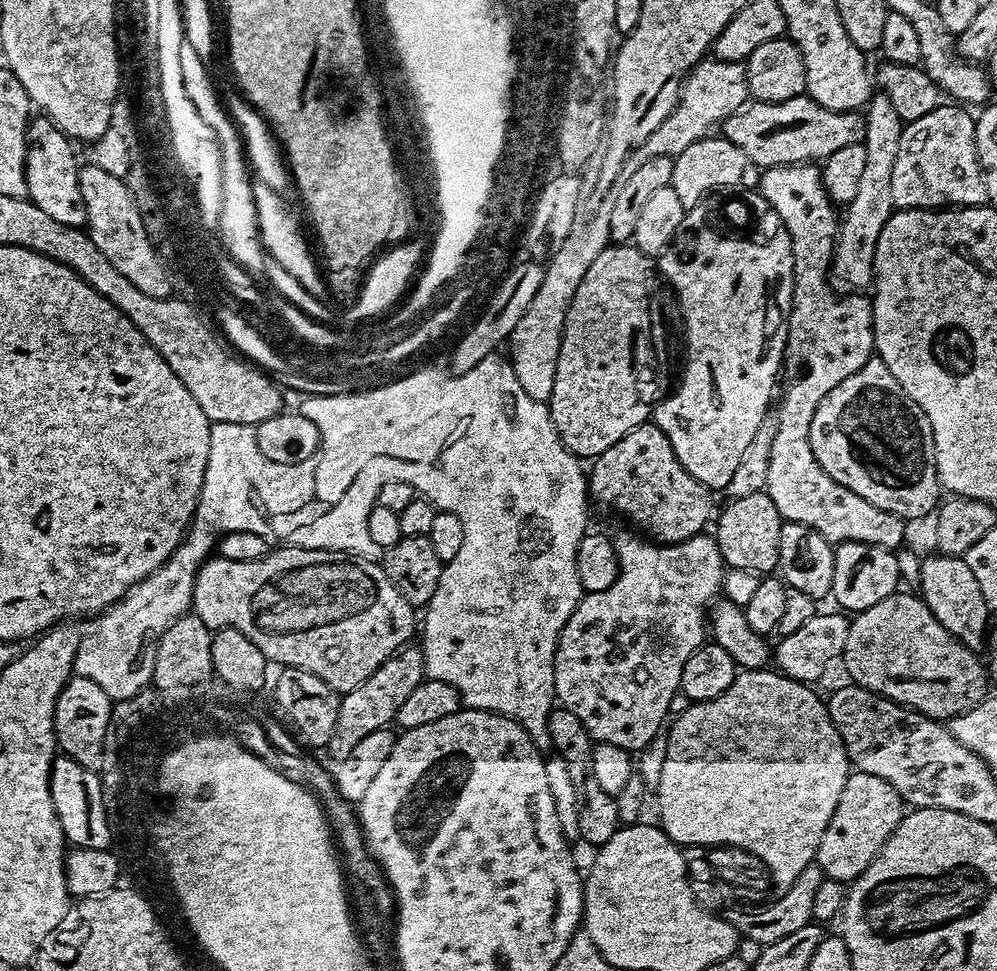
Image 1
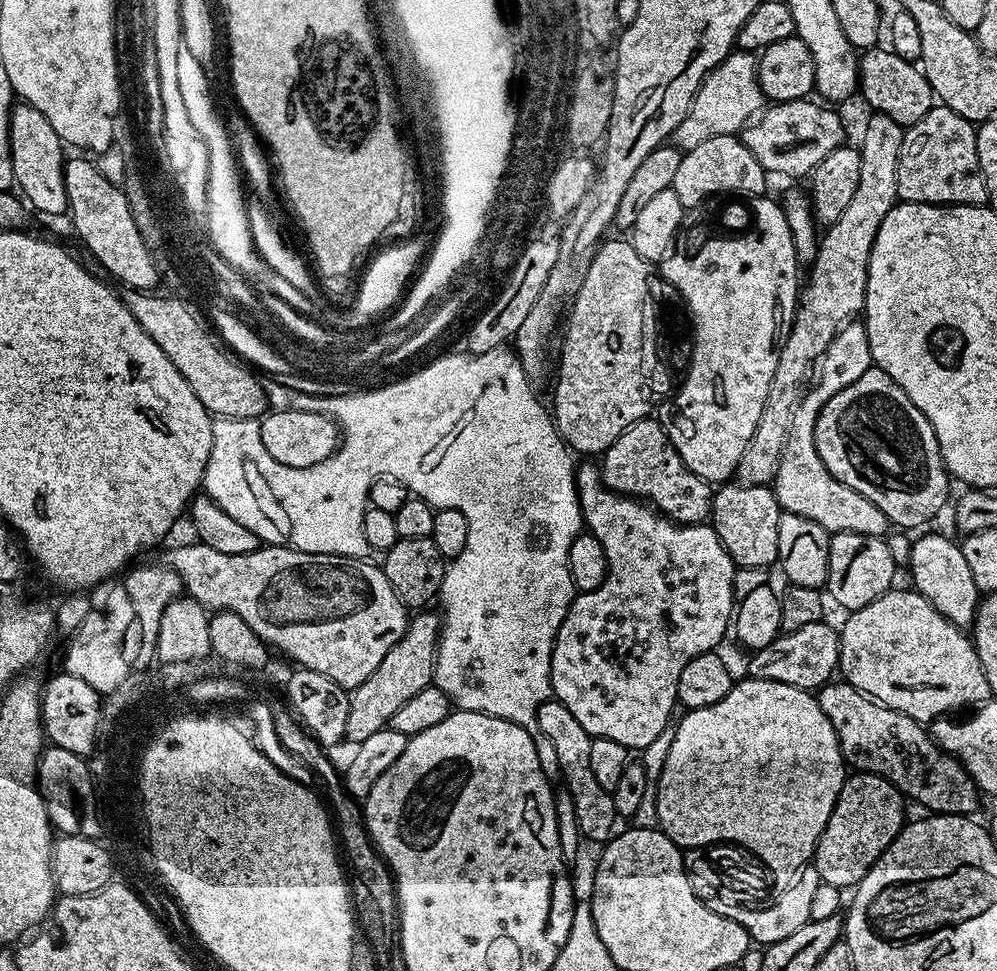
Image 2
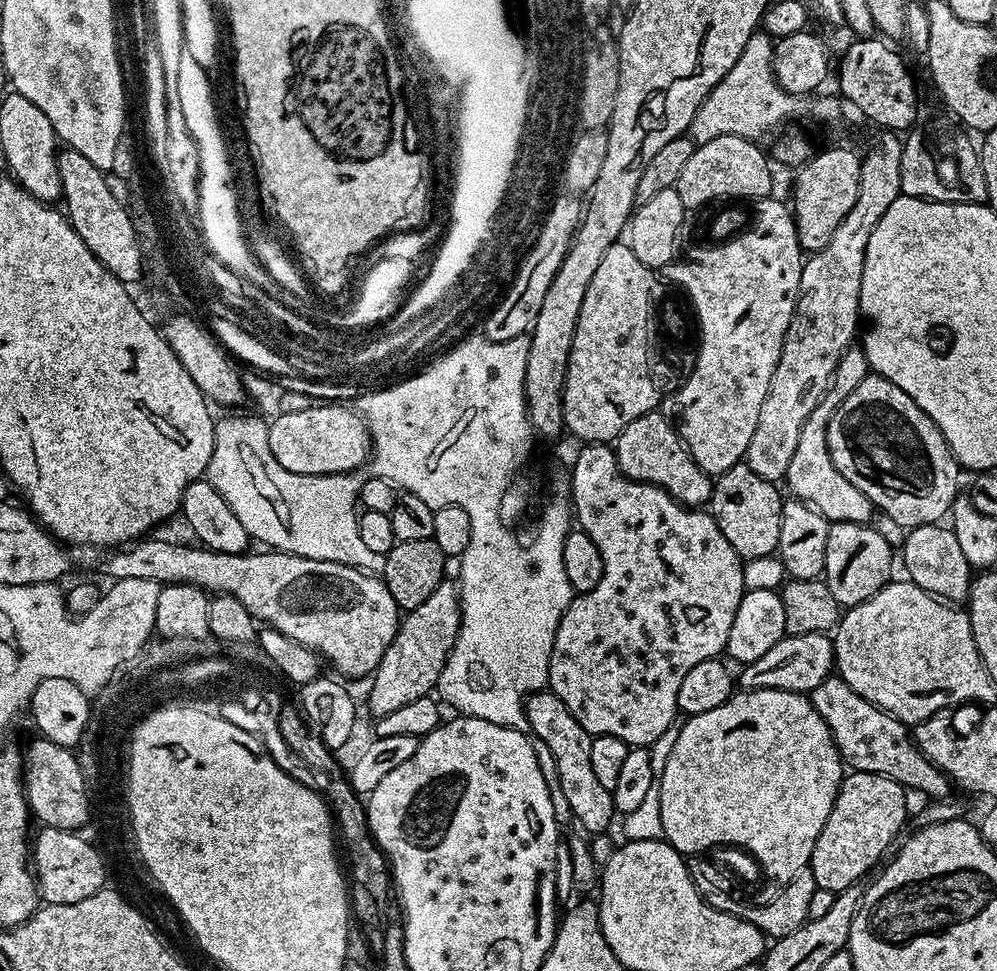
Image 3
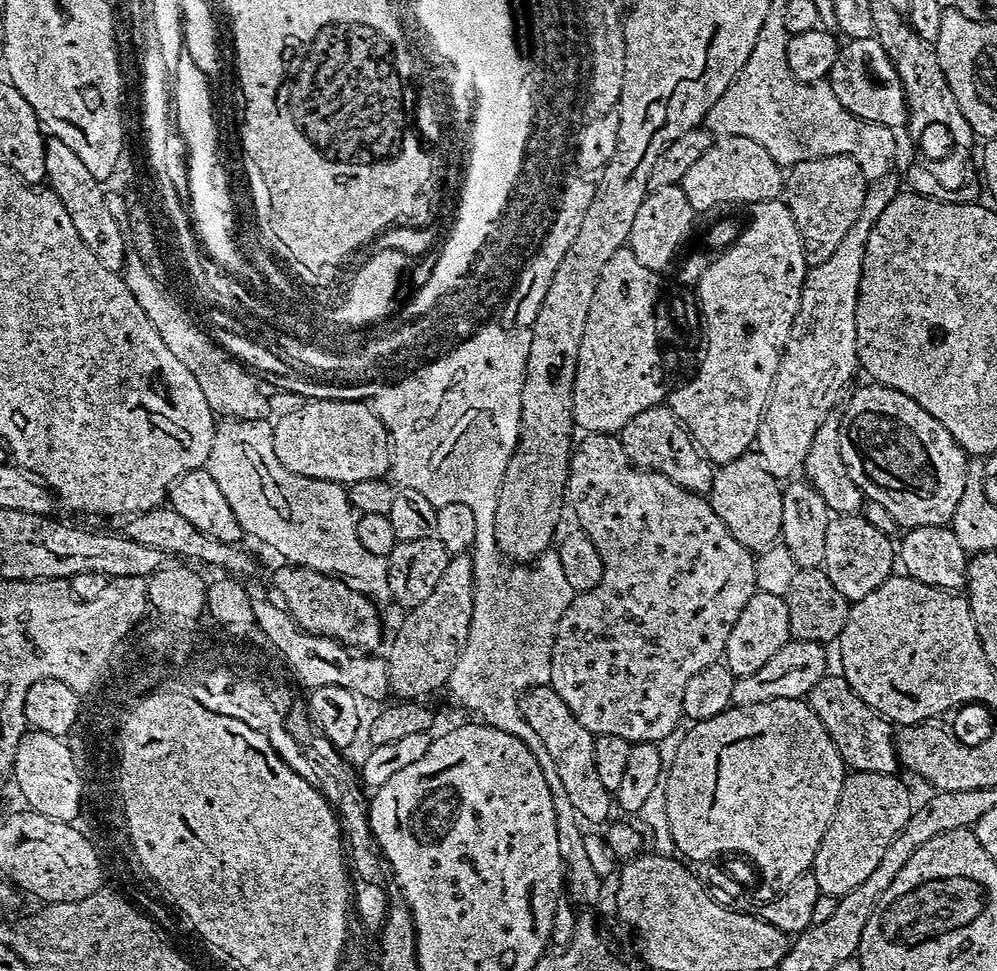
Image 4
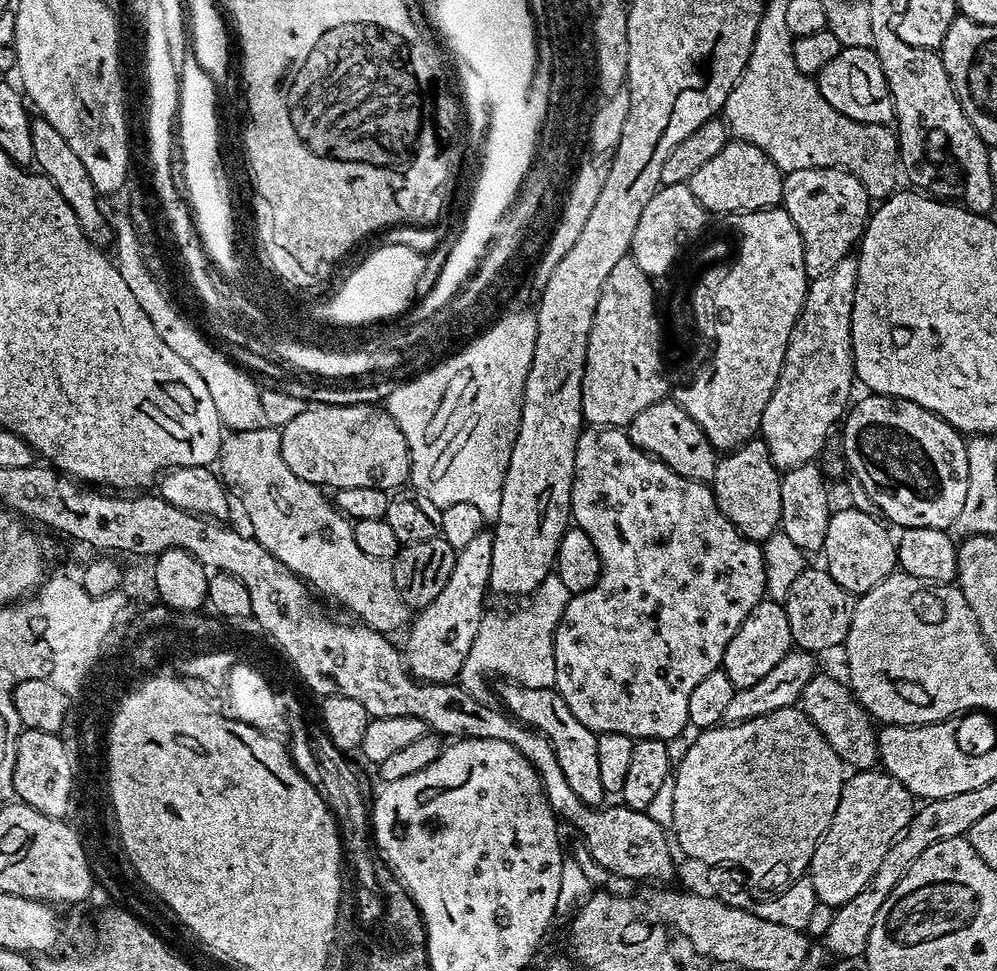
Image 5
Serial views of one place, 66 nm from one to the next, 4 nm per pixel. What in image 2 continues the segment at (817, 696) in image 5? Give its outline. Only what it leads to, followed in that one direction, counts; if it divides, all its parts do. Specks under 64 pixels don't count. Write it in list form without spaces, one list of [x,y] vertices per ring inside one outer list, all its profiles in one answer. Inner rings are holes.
[[[829,682],[824,685],[823,688],[819,689],[818,699],[822,706],[822,714],[826,714],[826,718],[830,718],[830,726],[834,726],[834,734],[838,738],[840,743],[840,753],[844,755],[845,765],[851,766],[856,772],[872,772],[875,776],[881,776],[886,778],[893,786],[898,789],[901,796],[907,798],[909,801],[912,800],[916,804],[921,804],[922,807],[928,808],[929,813],[932,814],[943,814],[946,816],[968,816],[972,814],[972,811],[976,808],[976,796],[978,797],[978,789],[974,781],[972,781],[971,774],[960,764],[959,760],[955,756],[951,756],[949,752],[944,752],[937,744],[935,738],[933,738],[931,731],[921,721],[910,718],[906,714],[902,714],[898,710],[893,708],[887,708],[885,704],[880,703],[878,700],[873,700],[872,697],[865,694],[865,692],[859,692],[855,686],[847,682]]]

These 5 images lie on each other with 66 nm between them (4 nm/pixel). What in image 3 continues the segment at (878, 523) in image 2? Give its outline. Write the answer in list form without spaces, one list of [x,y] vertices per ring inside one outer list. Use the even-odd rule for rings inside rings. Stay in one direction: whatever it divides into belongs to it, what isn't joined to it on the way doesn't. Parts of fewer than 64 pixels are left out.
[[[853,346],[846,349],[844,357],[840,359],[840,365],[836,367],[836,374],[828,389],[825,390],[823,398],[814,406],[810,418],[802,426],[802,434],[798,434],[798,446],[794,450],[794,458],[790,460],[786,485],[793,497],[810,505],[811,508],[817,508],[819,512],[826,517],[832,524],[841,524],[842,522],[854,522],[855,524],[868,524],[874,516],[874,506],[858,486],[846,482],[834,466],[834,458],[830,458],[828,449],[828,423],[833,414],[836,413],[836,407],[870,374],[868,359],[864,356],[864,349],[860,346]]]

